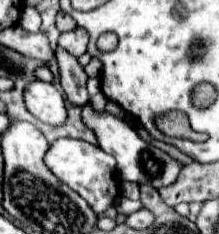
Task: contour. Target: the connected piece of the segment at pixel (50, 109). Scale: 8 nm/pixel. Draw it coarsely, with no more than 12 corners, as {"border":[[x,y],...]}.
{"border":[[31,82],[25,104],[49,126],[67,120],[65,96],[51,82]]}

